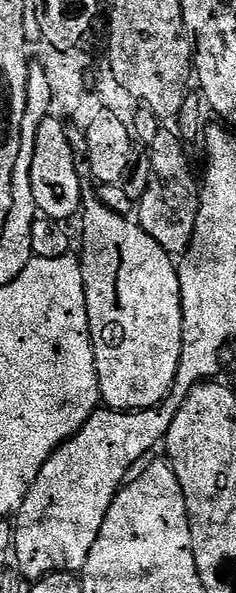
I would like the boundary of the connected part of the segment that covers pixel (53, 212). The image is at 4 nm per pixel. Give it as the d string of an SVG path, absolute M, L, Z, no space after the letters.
M49 117L41 120L34 141L32 165L26 172L26 178L32 183L32 192L37 212L59 221L66 221L82 207L80 195L80 171L76 168L76 155L72 152L72 143L64 132L65 124Z

